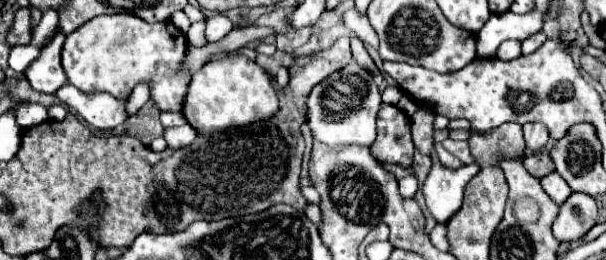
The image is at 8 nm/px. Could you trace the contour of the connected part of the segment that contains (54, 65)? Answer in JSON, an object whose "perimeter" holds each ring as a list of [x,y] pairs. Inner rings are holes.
{"perimeter":[[[58,32],[52,38],[52,42],[46,48],[42,48],[40,56],[26,68],[24,76],[36,92],[54,94],[58,88],[62,88],[68,82],[60,64],[60,50],[62,50],[64,38],[66,36]]]}

